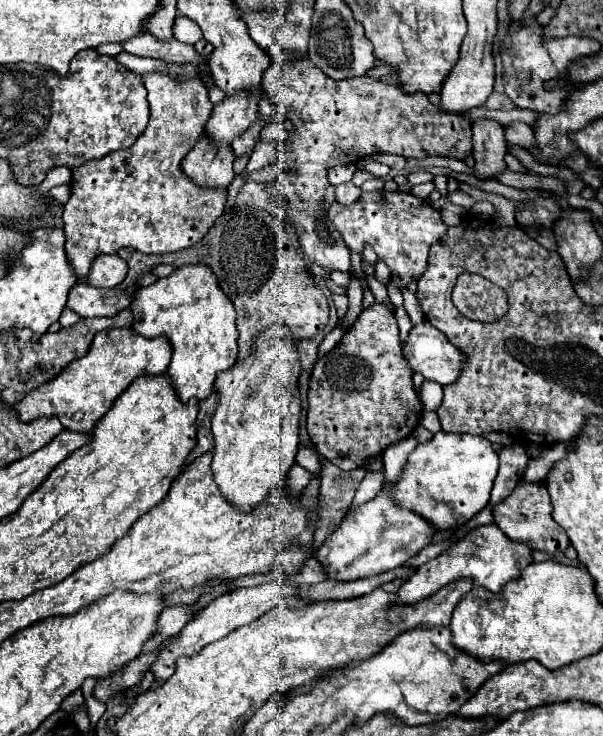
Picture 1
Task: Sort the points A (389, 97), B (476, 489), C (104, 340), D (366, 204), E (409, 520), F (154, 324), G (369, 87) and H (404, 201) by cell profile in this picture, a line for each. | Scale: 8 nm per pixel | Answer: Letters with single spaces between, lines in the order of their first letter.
A G
B
C
D H
E
F

